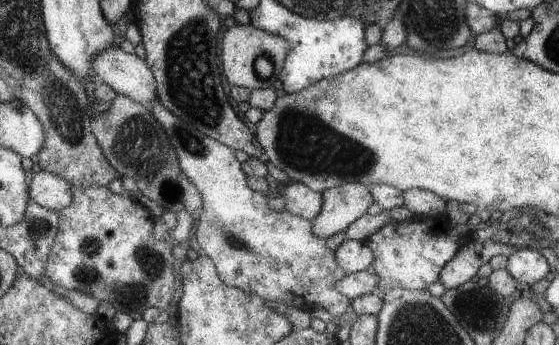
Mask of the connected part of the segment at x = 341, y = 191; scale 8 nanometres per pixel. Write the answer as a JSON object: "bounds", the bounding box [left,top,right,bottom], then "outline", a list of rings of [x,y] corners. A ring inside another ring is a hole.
{"bounds":[312,183,375,239],"outline":[[[344,183],[321,194],[322,209],[312,220],[312,233],[322,239],[344,231],[375,203],[368,186],[360,183]]]}

